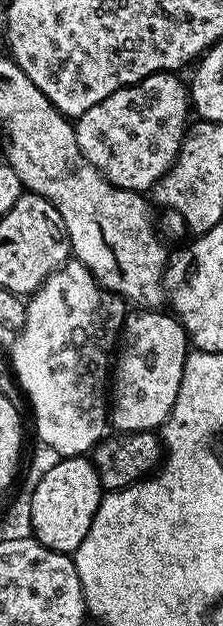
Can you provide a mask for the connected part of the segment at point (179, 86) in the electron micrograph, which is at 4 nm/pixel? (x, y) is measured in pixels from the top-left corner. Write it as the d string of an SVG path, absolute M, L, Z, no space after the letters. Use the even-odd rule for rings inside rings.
M174 73L150 75L136 84L132 84L130 87L120 88L118 92L114 92L111 96L104 98L104 101L100 101L98 105L92 106L92 109L88 109L86 113L76 119L74 132L76 133L76 145L80 145L80 153L84 153L84 157L88 157L88 161L92 166L96 168L113 187L128 189L129 191L139 193L149 192L155 183L160 182L160 180L169 173L171 165L177 161L178 154L182 148L182 141L188 134L188 122L186 123L186 118L191 118L192 115L192 104L187 84L185 82L181 83L177 77L179 76Z

